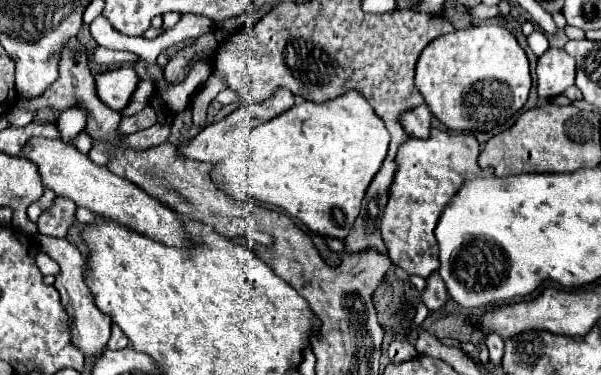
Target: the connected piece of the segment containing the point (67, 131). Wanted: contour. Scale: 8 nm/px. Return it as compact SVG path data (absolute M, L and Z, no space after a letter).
M78 106L74 108L68 108L60 114L58 122L56 122L58 130L60 130L60 136L64 142L70 142L80 130L86 128L86 112Z

